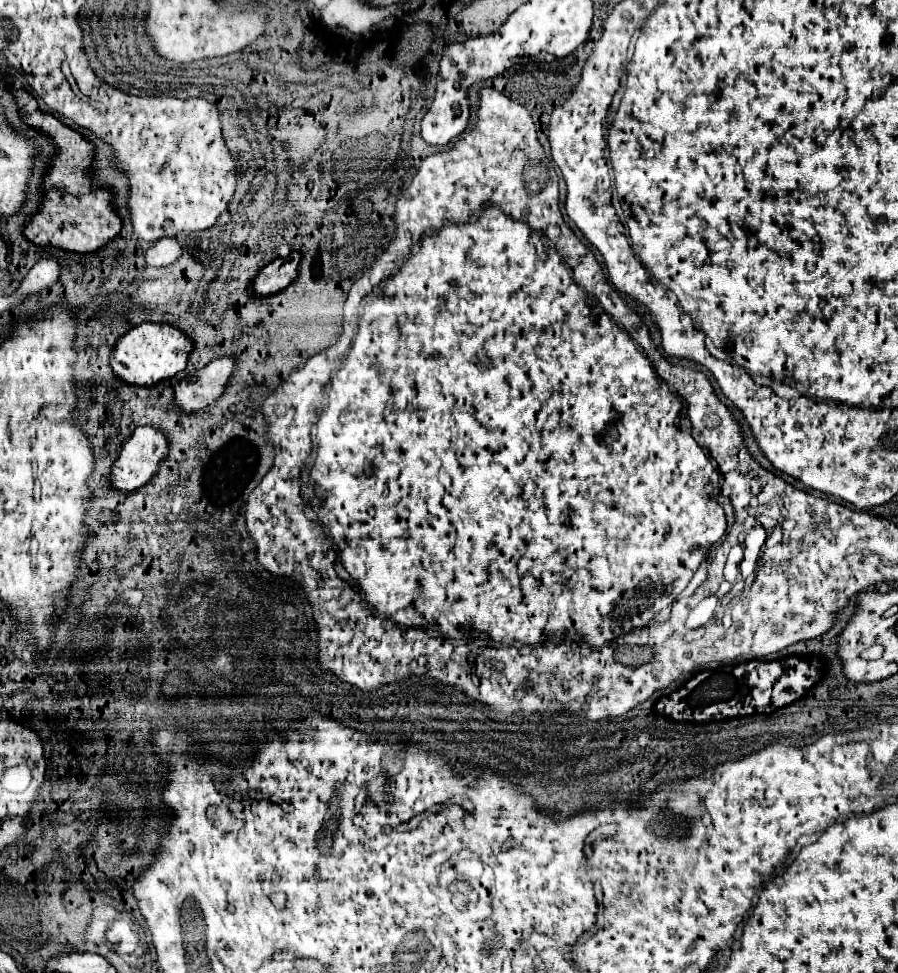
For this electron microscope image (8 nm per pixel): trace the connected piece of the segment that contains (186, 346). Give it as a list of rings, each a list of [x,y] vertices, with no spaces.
[[[142,322],[140,326],[126,332],[118,338],[116,346],[110,352],[110,366],[118,380],[136,386],[152,386],[160,380],[172,378],[182,372],[188,364],[188,356],[192,352],[192,342],[174,326],[168,324],[152,324]]]

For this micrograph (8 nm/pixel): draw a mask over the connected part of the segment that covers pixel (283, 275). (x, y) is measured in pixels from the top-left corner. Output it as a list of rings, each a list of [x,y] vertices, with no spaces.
[[[292,250],[288,256],[276,258],[268,266],[260,268],[258,276],[252,282],[254,294],[258,298],[264,298],[264,296],[270,296],[270,294],[286,288],[298,276],[298,264],[300,264],[300,254],[296,250]]]

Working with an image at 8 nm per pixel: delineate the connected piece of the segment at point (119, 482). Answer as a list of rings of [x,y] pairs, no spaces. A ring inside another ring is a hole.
[[[136,428],[128,436],[110,468],[110,486],[120,492],[132,492],[144,486],[158,470],[158,462],[166,456],[166,436],[160,430]]]

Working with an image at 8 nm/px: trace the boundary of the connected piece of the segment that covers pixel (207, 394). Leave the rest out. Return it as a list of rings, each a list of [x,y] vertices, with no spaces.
[[[234,356],[218,358],[206,364],[202,370],[196,370],[194,374],[182,378],[174,386],[172,404],[184,414],[204,410],[222,396],[228,378],[234,372],[234,364],[236,364]]]

